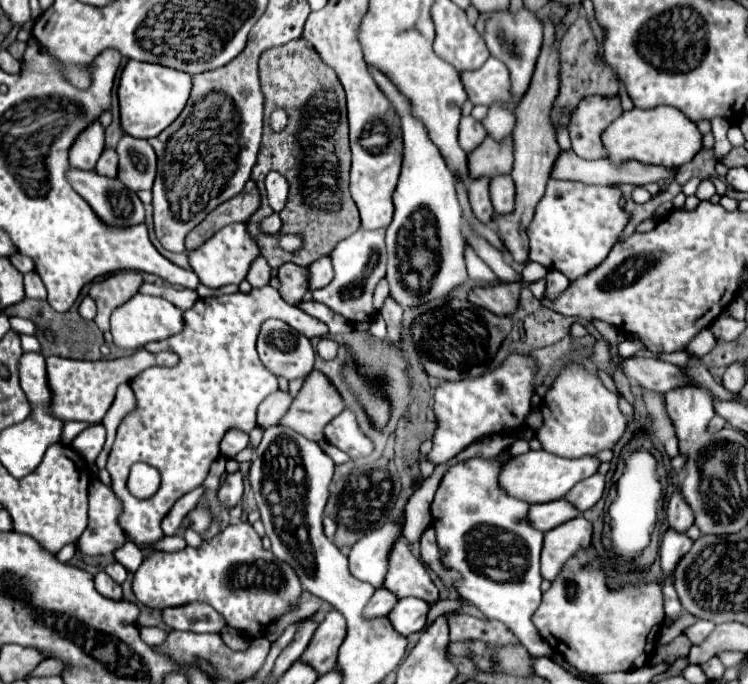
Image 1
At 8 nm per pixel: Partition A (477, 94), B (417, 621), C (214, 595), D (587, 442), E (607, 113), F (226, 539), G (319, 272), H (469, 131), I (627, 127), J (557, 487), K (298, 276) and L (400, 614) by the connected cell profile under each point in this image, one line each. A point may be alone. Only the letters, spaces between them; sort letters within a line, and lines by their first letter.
A
B L
C F
D
E
G
H
I
J
K

